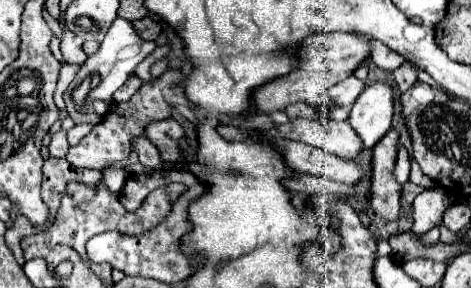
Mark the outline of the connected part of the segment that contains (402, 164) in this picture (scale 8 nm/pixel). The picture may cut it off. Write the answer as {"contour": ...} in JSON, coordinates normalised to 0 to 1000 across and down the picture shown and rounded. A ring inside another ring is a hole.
{"contour":[[[845,507],[845,542],[837,563],[837,618],[841,632],[858,639],[870,604],[870,556],[866,556],[866,521],[858,507]]]}

